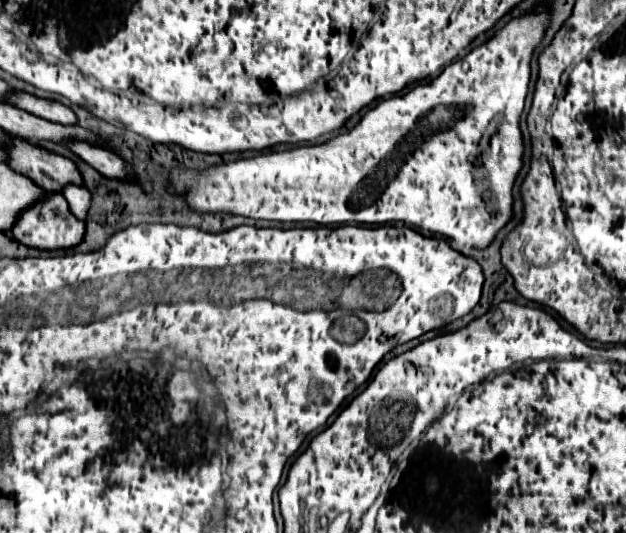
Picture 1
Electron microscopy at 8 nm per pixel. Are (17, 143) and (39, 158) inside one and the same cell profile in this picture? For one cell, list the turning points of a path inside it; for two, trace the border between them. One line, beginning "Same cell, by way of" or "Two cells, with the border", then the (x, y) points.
Same cell, by way of (29, 153)

